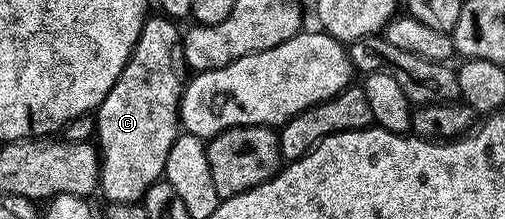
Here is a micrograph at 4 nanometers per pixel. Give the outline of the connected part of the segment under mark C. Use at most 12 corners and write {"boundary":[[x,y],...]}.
{"boundary":[[148,17],[98,108],[108,203],[164,177],[189,81],[180,23]]}

